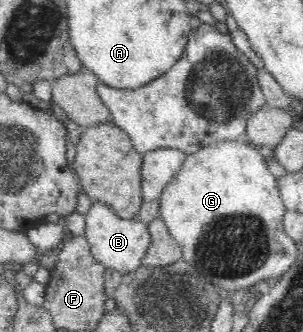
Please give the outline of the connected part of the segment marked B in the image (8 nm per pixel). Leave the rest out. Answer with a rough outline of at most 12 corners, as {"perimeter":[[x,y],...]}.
{"perimeter":[[93,200],[85,215],[91,255],[103,267],[141,269],[148,225]]}

